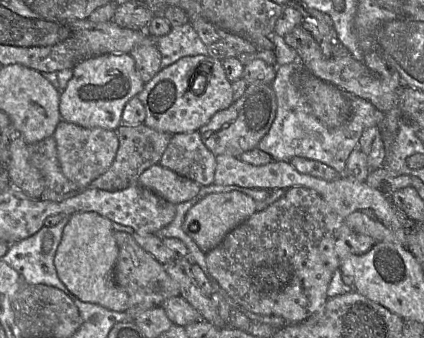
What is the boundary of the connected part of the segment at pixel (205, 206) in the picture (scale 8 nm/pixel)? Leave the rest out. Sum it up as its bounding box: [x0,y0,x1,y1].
[182,191,256,254]

